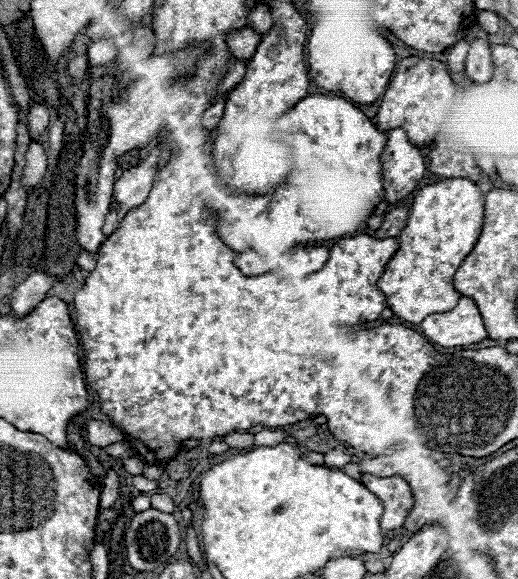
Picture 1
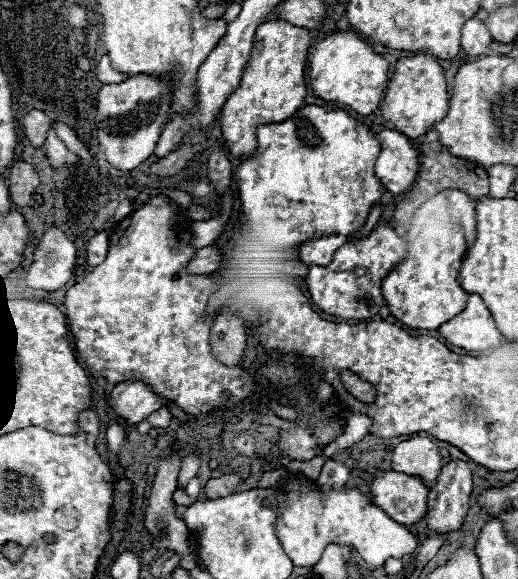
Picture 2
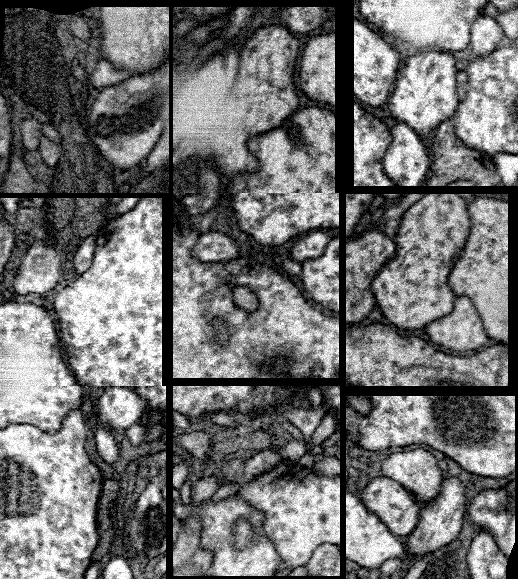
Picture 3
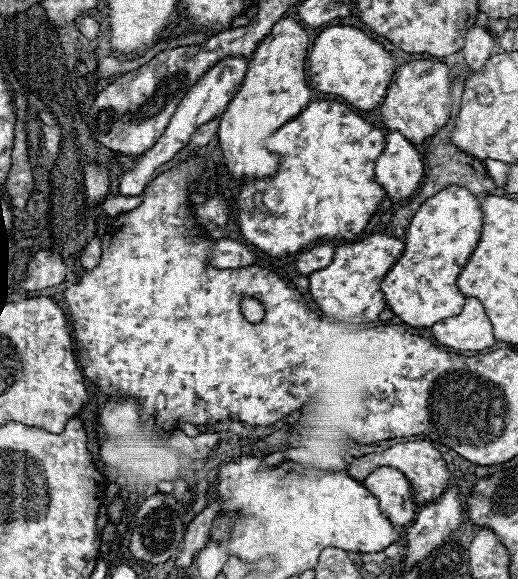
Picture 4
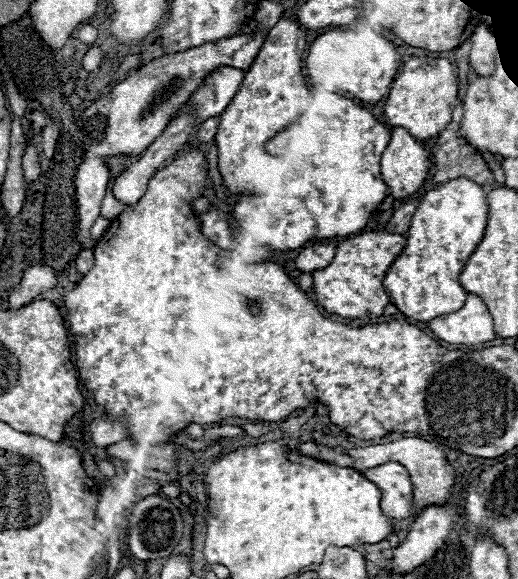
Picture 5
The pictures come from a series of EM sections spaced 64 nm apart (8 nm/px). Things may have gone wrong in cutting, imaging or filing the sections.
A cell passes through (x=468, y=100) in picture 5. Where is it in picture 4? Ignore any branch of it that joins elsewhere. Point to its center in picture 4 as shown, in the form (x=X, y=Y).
(x=484, y=130)

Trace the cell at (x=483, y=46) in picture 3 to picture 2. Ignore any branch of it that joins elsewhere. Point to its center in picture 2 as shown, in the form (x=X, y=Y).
(x=475, y=37)

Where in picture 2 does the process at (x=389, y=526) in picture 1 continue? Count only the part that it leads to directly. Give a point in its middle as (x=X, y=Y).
(x=403, y=496)

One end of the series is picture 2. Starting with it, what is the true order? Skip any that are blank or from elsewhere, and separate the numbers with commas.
2, 3, 4, 5, 1

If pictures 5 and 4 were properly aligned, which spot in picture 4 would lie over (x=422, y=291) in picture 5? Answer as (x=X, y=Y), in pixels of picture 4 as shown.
(x=419, y=296)

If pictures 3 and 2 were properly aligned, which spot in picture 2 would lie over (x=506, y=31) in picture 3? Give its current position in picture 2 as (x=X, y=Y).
(x=497, y=38)

